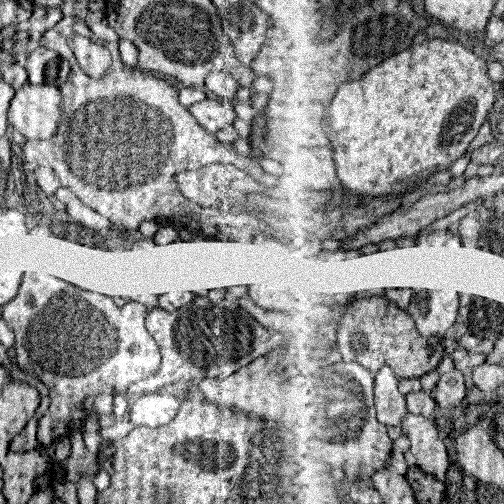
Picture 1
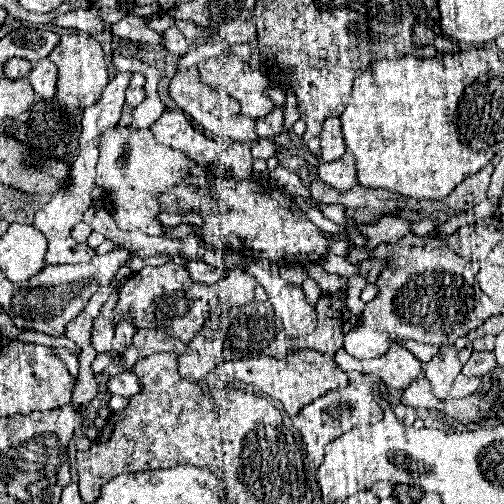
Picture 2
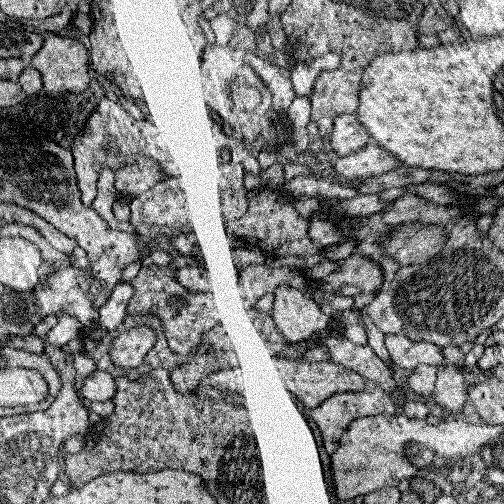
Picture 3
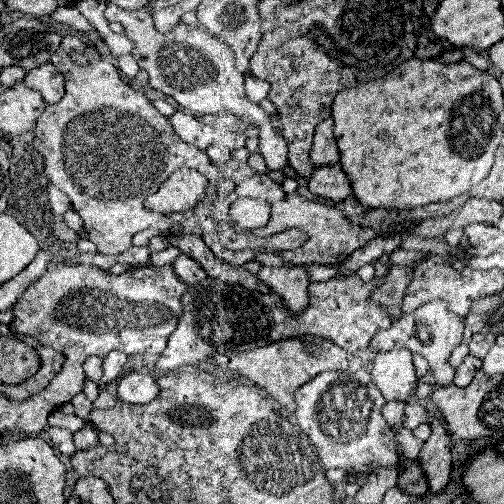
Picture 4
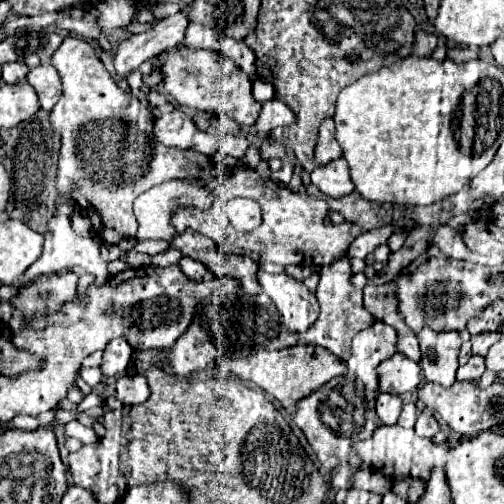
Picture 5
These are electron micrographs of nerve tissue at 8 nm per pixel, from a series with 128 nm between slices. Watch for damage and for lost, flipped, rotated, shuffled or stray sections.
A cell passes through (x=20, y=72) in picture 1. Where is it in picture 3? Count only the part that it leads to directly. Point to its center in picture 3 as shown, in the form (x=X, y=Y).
(x=9, y=69)

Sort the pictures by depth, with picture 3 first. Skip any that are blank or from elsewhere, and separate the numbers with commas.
3, 2, 5, 4, 1

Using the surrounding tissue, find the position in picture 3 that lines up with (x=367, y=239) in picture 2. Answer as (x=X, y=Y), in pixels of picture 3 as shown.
(x=393, y=230)

